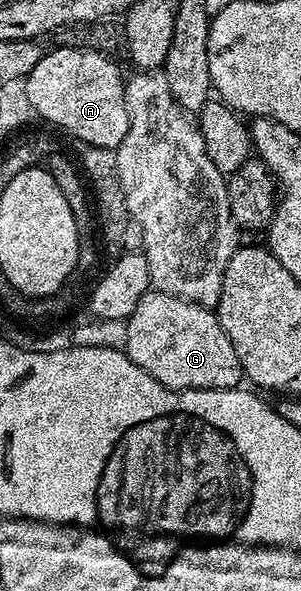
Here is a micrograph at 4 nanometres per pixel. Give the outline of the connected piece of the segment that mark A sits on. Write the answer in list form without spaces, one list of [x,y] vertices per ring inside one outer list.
[[[55,47],[52,50],[52,53],[51,50],[44,52],[40,62],[26,77],[29,101],[36,114],[40,118],[43,116],[49,124],[56,125],[57,128],[64,129],[67,133],[72,133],[76,142],[84,141],[97,147],[118,150],[131,126],[123,90],[124,74],[119,74],[118,67],[111,62],[114,60],[108,54],[66,47]]]

